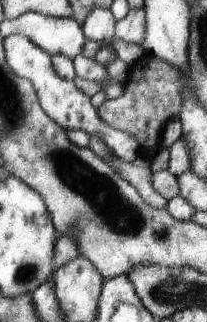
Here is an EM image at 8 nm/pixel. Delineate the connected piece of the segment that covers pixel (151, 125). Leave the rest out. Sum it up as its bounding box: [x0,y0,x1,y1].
[97,54,182,162]

